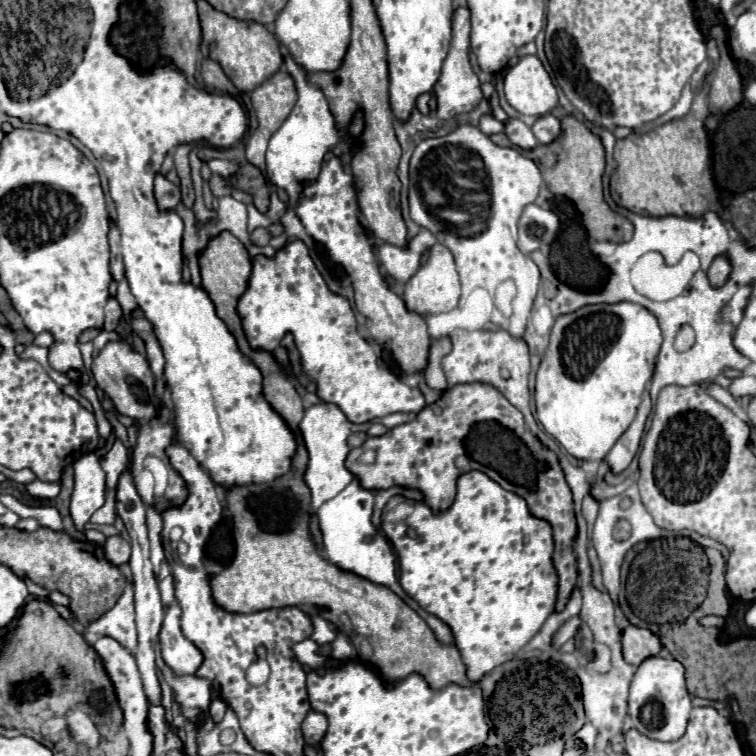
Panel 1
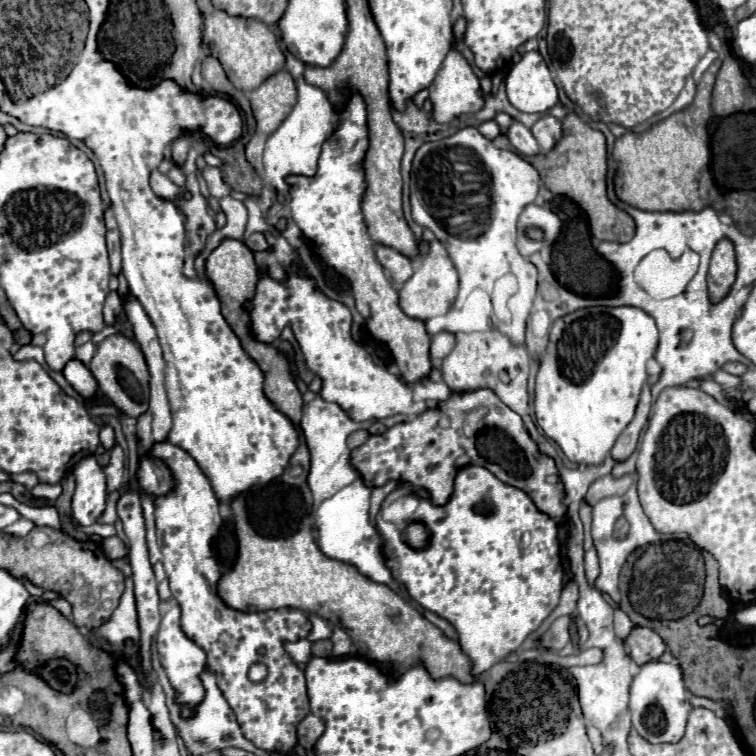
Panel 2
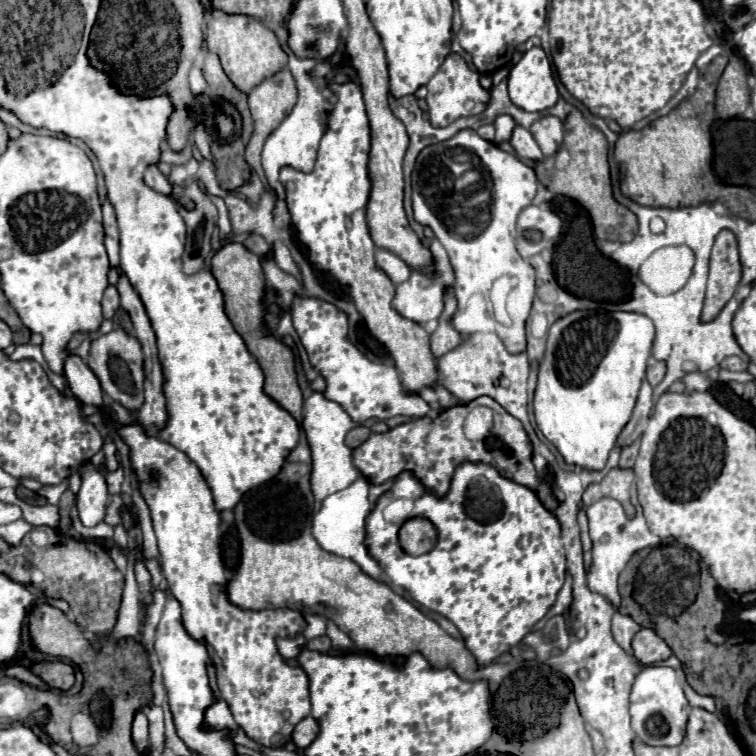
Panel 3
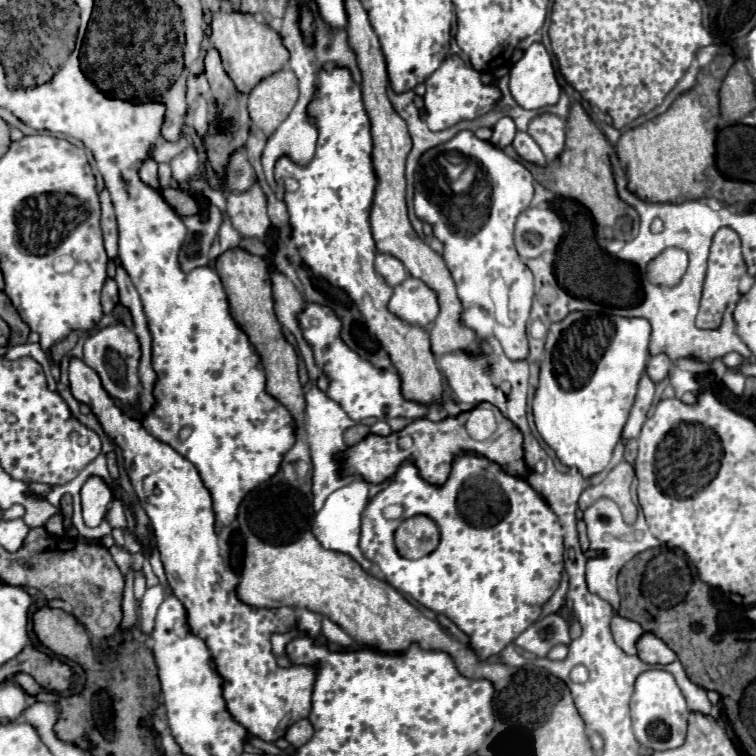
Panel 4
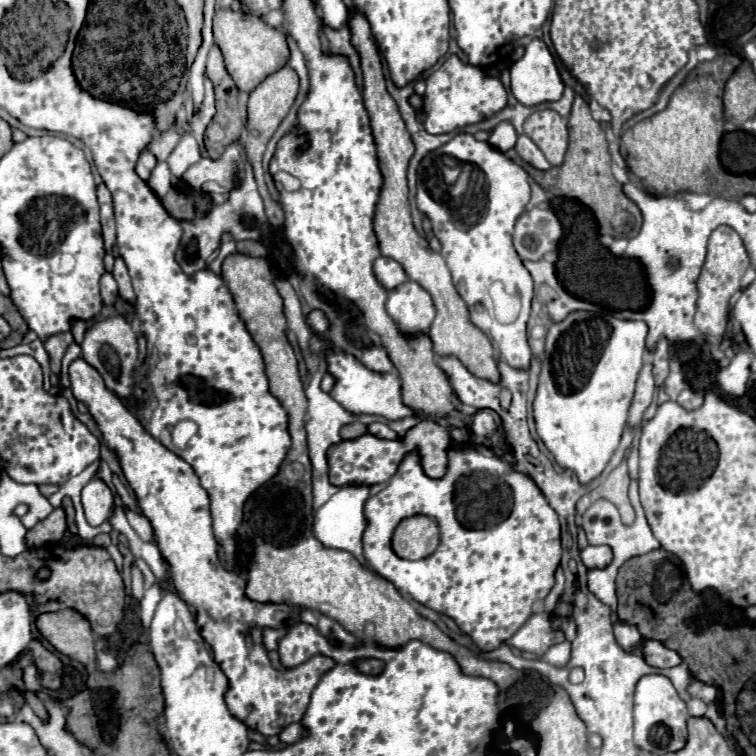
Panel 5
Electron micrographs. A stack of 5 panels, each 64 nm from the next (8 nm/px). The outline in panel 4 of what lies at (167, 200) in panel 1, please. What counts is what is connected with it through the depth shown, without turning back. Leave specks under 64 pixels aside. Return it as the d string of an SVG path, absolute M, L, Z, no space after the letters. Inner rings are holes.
M146 158L140 166L140 178L144 184L148 184L150 188L158 188L158 176L156 176L158 164L154 162L154 158Z

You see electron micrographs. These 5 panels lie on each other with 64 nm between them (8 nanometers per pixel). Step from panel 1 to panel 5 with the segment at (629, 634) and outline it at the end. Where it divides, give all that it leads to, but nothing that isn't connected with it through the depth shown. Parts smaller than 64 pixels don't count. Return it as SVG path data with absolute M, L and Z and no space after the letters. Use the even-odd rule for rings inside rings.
M648 640L644 642L644 650L642 650L644 658L648 660L648 664L652 664L654 668L672 668L682 664L682 658L678 656L678 652L668 650L666 646L662 646L656 640Z

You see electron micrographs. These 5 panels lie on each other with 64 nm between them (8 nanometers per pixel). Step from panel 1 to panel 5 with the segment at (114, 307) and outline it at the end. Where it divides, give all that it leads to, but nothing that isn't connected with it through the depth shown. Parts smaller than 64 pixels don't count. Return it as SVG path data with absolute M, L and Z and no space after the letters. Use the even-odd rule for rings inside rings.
M104 272L100 278L100 292L102 292L102 302L106 306L114 304L116 296L118 296L118 284L114 280L114 276L110 272Z

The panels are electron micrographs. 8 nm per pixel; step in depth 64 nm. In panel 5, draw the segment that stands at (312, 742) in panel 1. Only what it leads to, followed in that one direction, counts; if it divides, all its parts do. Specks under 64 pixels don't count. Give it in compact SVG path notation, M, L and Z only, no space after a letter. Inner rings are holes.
M288 724L288 726L284 726L282 732L278 734L280 742L284 742L284 744L294 744L294 742L300 740L302 736L306 736L306 732L304 732L304 728L302 728L300 724Z

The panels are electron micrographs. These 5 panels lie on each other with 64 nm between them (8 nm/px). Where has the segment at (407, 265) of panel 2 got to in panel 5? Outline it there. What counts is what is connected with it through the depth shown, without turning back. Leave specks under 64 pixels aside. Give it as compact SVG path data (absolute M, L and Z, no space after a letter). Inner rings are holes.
M380 256L380 258L374 262L374 276L376 276L376 280L378 280L388 292L406 282L406 272L404 272L404 268L402 268L398 262L394 262L394 260L390 260L390 258L384 258L384 256Z

